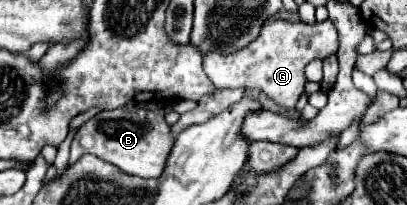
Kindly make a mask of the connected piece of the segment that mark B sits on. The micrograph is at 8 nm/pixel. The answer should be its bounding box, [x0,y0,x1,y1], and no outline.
[70,106,176,178]

